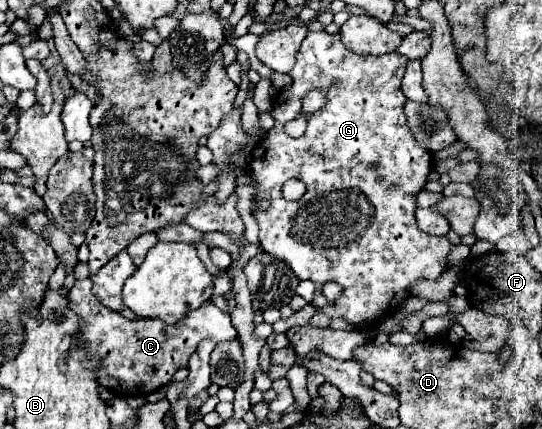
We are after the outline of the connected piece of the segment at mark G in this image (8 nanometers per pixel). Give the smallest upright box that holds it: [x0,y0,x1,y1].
[251,31,451,329]

